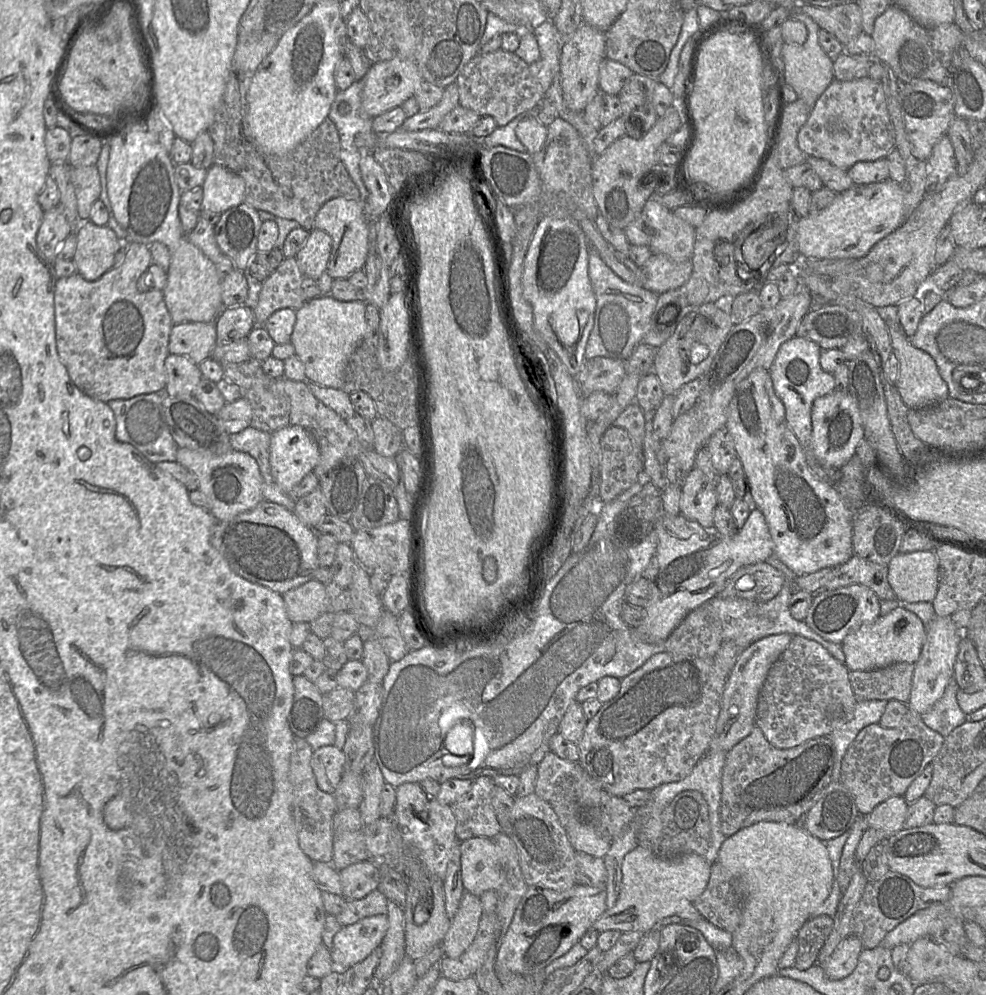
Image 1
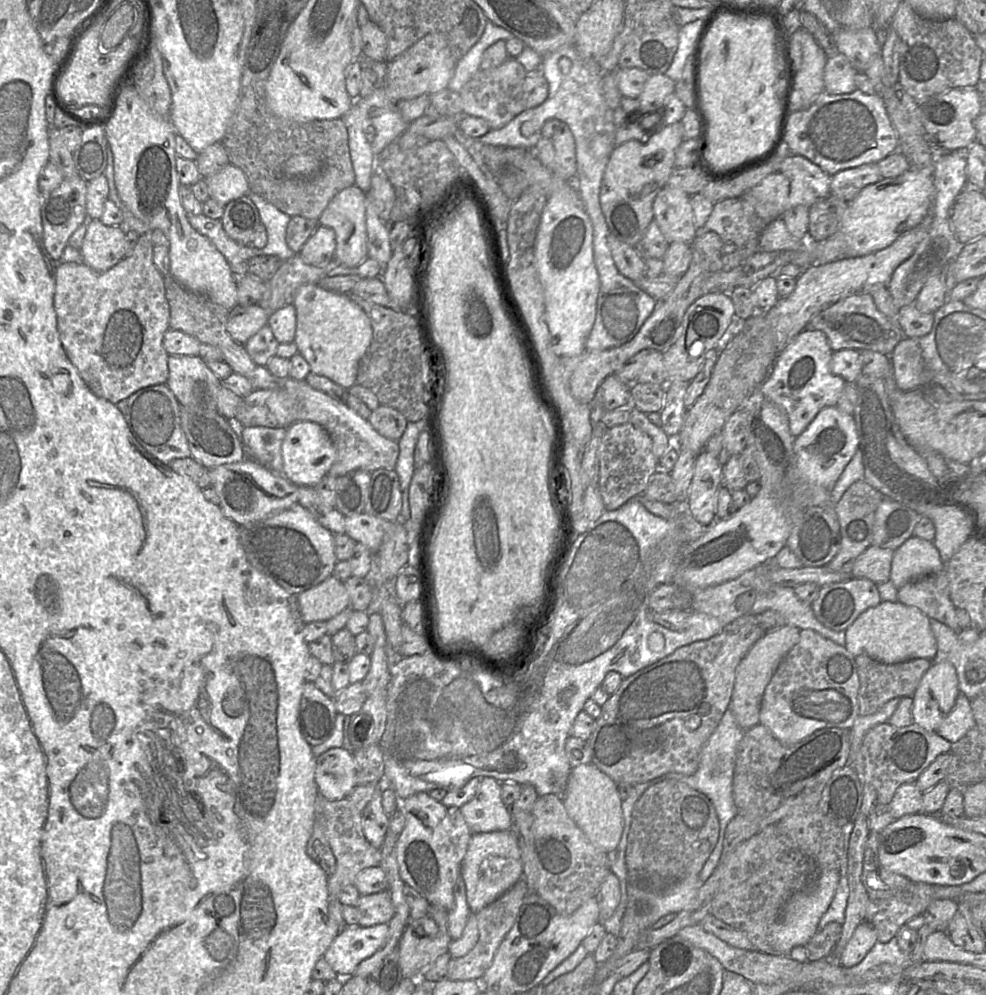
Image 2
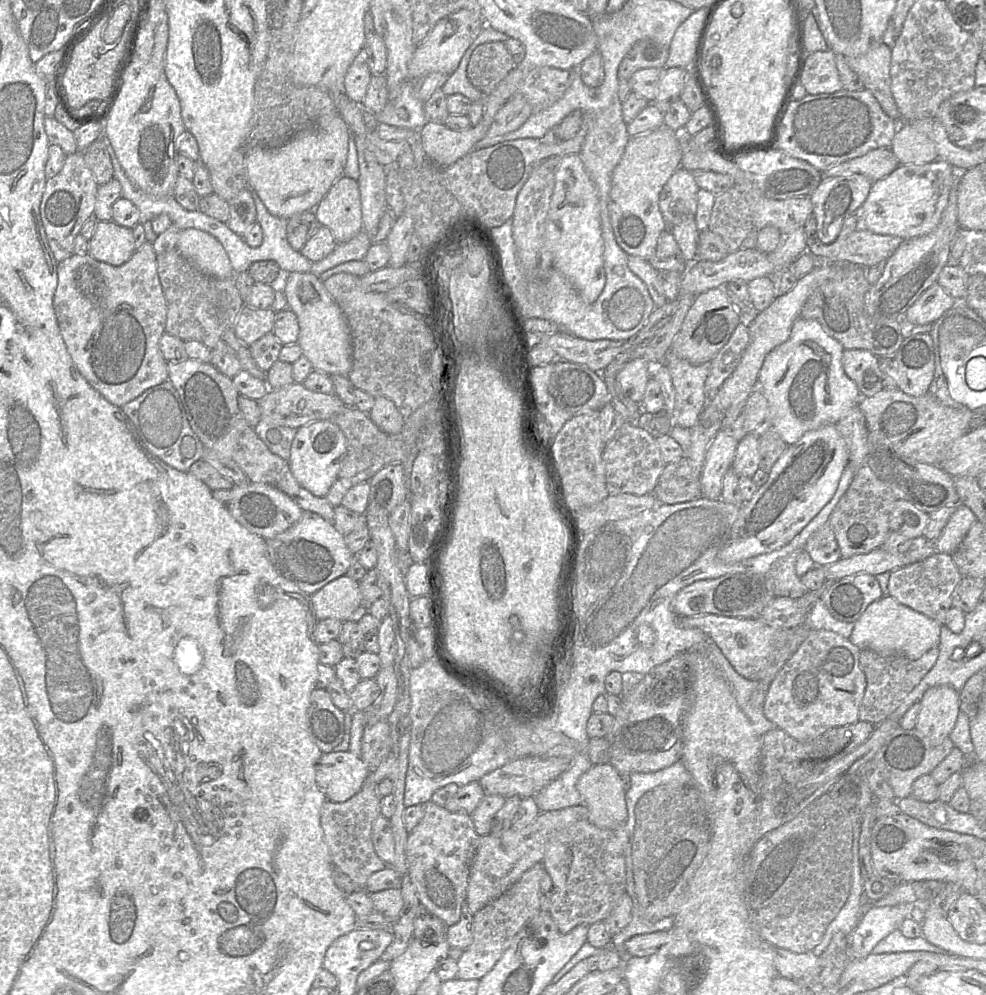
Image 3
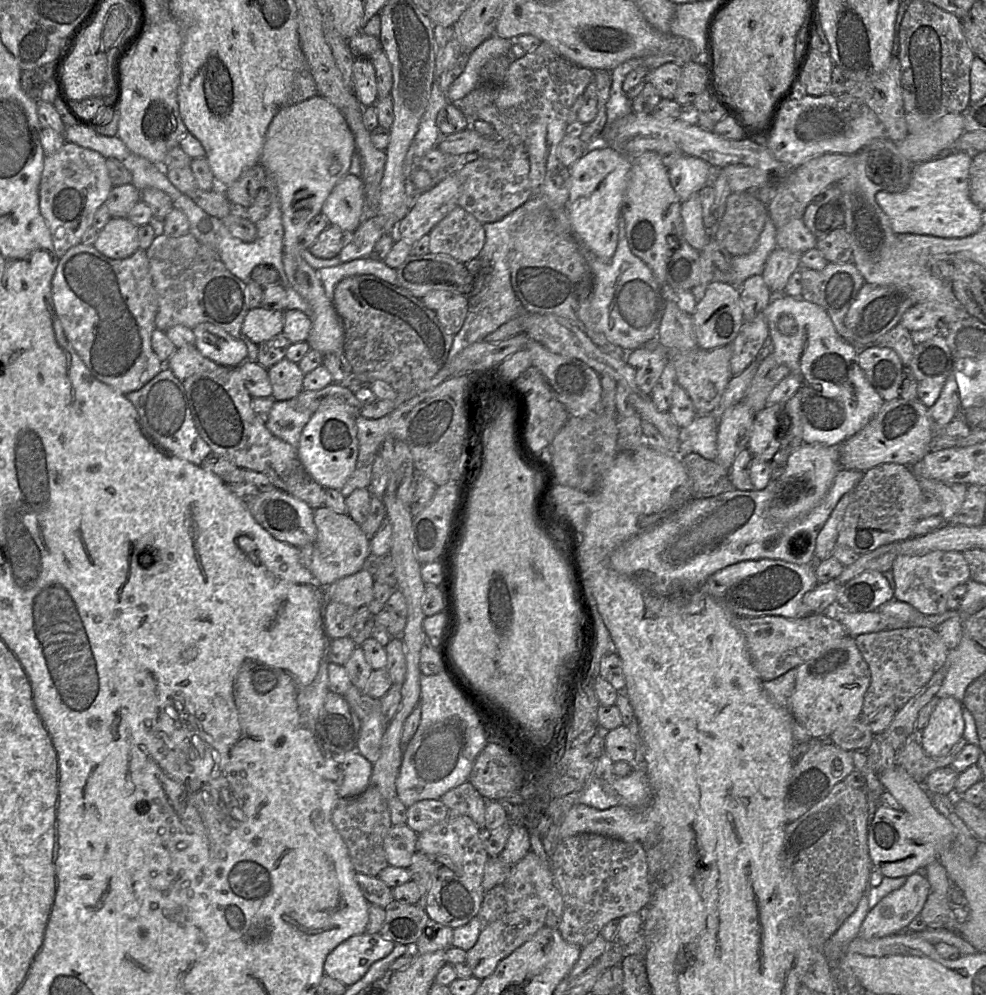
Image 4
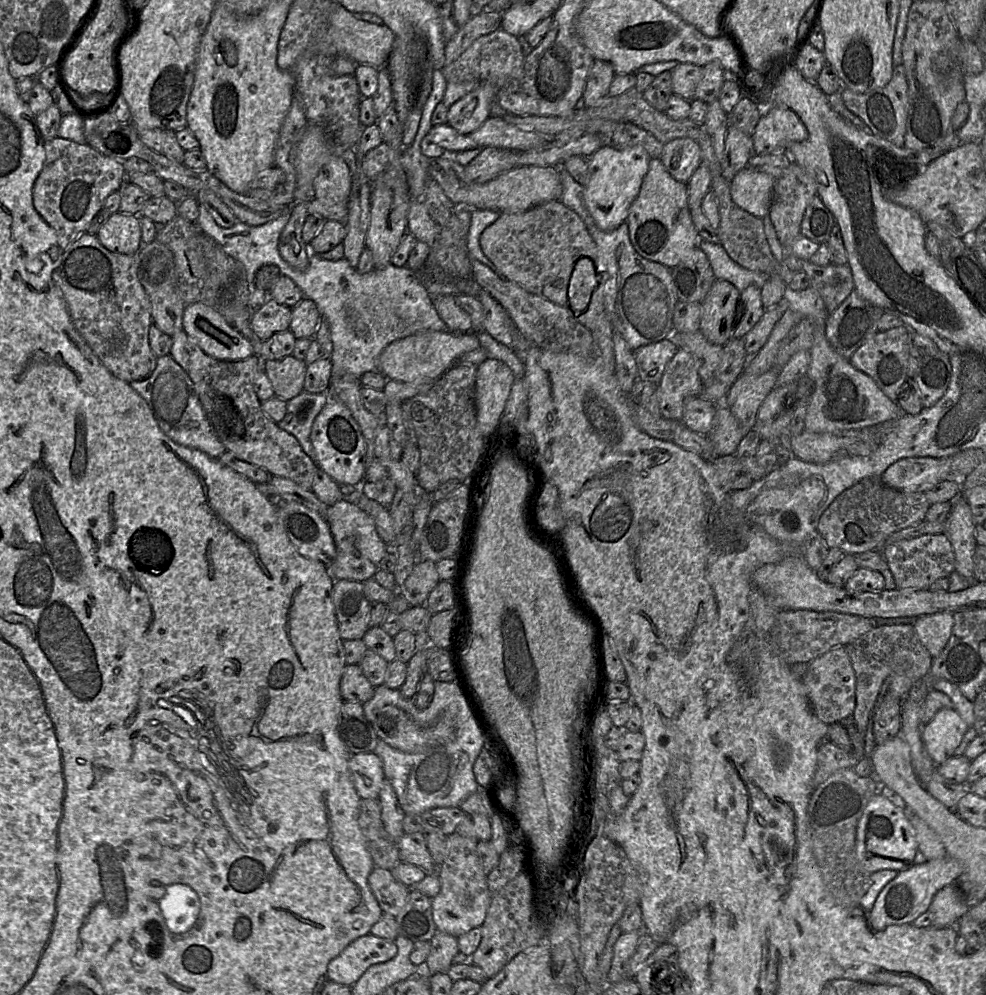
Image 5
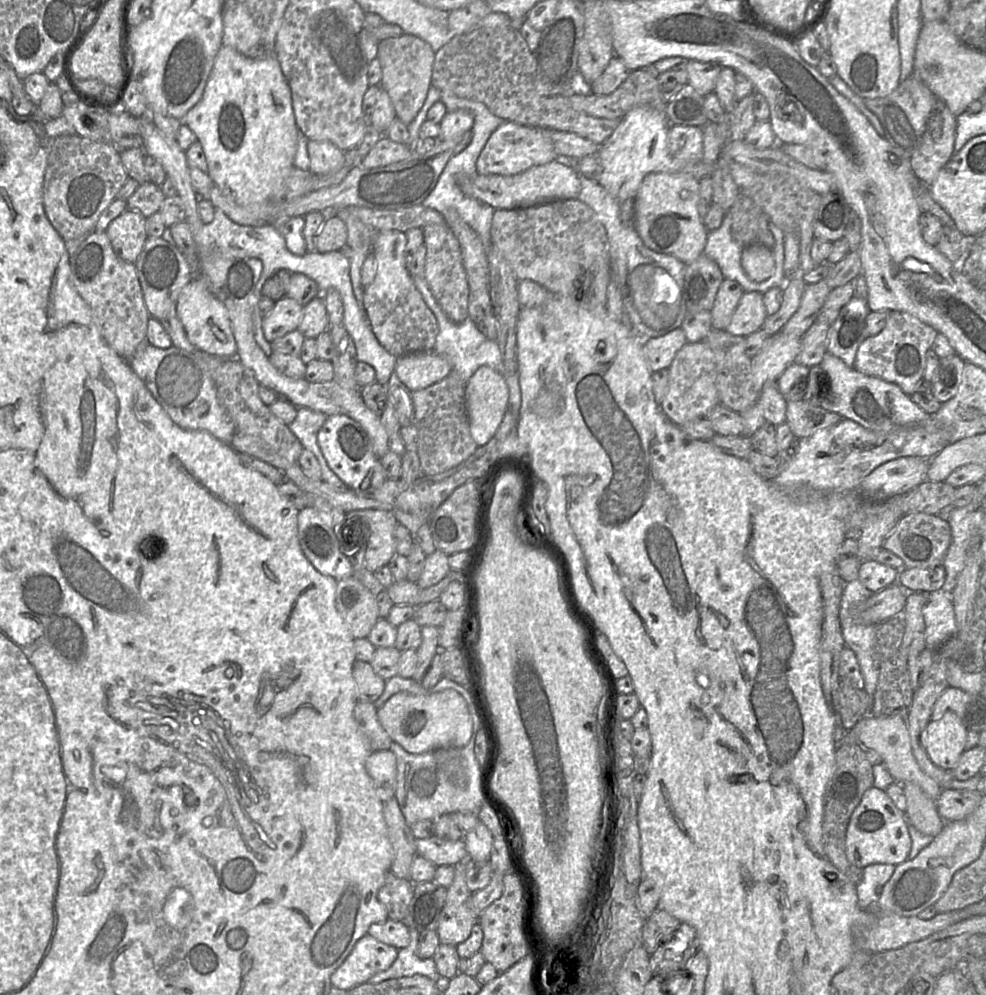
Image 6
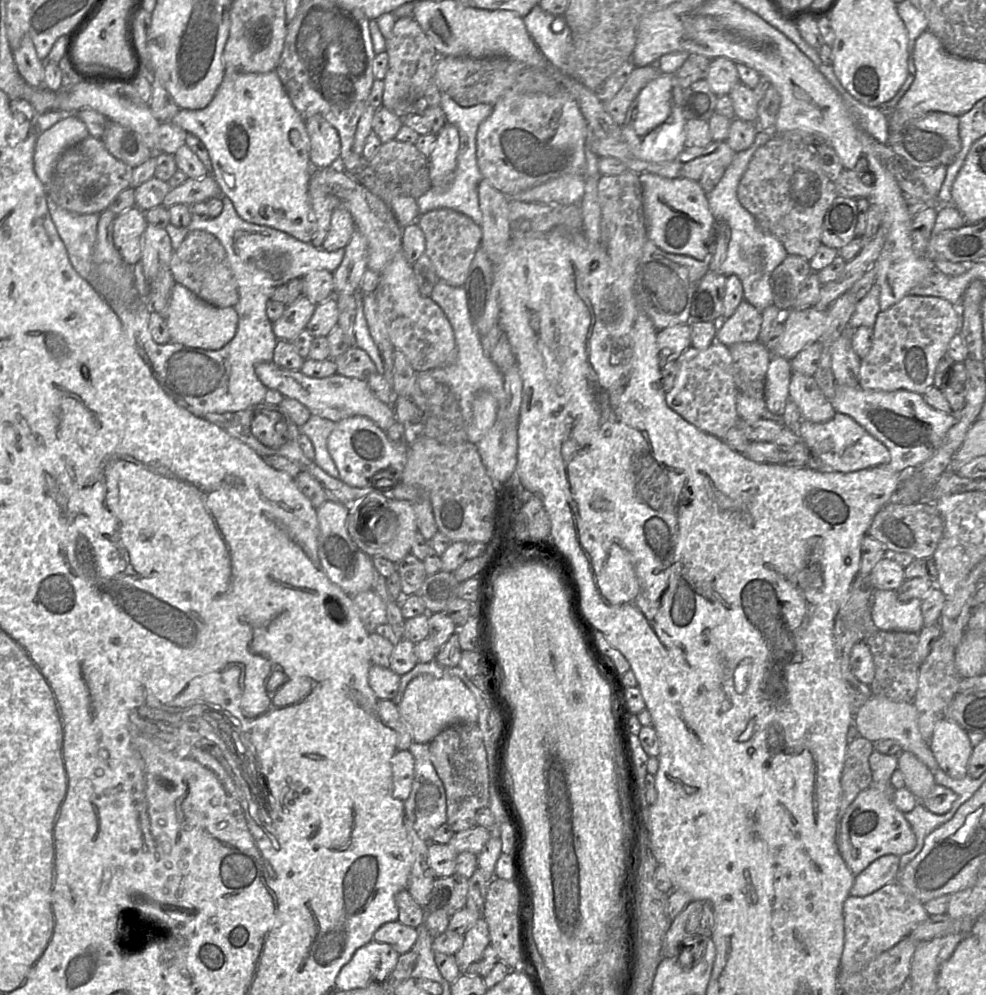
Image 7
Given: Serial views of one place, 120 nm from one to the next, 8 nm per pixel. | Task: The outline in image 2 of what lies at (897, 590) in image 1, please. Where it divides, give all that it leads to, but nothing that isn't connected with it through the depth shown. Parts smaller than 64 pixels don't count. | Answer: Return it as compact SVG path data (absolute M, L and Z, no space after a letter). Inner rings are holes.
M912 536L894 551L890 581L898 590L943 568L944 563L933 542Z

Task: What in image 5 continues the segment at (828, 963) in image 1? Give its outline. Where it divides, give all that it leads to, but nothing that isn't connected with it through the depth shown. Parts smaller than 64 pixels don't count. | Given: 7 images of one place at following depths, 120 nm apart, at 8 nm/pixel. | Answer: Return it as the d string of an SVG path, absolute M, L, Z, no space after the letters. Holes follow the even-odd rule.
M946 856L941 859L914 863L909 868L898 872L895 878L883 887L868 912L869 926L874 931L882 931L891 925L912 923L919 915L928 910L934 895L940 889L956 883L963 869L961 862Z

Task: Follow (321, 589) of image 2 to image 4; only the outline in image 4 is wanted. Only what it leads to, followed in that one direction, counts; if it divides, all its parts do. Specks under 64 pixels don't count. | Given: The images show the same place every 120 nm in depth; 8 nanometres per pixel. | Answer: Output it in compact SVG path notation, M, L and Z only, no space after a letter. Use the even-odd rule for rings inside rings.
M360 570L328 586L328 598L329 601L340 602L357 610L374 600L373 585L373 575Z

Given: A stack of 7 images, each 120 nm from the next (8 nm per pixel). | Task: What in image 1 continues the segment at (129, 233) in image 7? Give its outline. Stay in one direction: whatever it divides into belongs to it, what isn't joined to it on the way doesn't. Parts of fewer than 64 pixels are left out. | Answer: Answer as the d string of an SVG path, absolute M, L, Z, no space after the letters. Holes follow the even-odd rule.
M81 220L76 230L77 246L72 258L76 272L87 281L95 281L114 267L119 238L110 227Z

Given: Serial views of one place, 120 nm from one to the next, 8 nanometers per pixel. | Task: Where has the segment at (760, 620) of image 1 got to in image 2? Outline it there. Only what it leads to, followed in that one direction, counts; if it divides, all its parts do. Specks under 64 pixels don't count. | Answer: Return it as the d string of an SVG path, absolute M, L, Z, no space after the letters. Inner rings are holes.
M756 566L756 572L749 570L734 580L698 591L693 595L692 609L717 618L724 626L743 616L775 610L784 616L785 626L796 626L800 630L810 629L838 645L845 646L845 631L833 631L822 625L816 619L811 605L801 602L788 587L778 586L769 581L770 572Z

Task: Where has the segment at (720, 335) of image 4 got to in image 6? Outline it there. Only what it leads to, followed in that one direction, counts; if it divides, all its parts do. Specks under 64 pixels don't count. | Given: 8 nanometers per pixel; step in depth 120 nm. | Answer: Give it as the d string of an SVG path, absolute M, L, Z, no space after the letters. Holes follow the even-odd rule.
M724 278L718 288L713 308L710 311L713 330L726 330L743 293L739 283Z

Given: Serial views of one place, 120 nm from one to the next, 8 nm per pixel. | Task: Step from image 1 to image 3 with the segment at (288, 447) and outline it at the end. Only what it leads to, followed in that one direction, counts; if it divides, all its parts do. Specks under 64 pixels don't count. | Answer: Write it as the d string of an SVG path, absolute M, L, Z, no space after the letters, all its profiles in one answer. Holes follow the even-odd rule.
M318 420L297 428L288 463L292 475L302 487L315 496L326 497L347 453L348 443L340 427L331 420Z

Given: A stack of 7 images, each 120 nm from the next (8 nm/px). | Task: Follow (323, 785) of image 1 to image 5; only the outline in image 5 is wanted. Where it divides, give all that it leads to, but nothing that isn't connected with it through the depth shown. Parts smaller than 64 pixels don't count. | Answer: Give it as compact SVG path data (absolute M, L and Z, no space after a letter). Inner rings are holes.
M373 752L351 755L351 779L361 799L376 799L385 780L382 760Z

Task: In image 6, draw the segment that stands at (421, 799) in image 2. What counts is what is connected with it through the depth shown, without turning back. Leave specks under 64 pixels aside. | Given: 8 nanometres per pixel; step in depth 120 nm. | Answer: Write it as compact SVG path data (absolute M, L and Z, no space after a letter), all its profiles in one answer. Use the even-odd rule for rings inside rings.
M460 860L454 864L454 879L447 888L436 928L441 943L457 946L469 937L479 919L471 908L471 896L466 884L466 860Z

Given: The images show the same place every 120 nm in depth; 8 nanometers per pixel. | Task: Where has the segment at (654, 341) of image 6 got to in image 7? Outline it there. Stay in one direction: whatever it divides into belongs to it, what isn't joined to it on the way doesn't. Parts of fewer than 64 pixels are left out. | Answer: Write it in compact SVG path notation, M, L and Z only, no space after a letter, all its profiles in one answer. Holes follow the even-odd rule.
M678 324L657 332L658 360L662 369L666 364L675 361L691 346L689 324Z

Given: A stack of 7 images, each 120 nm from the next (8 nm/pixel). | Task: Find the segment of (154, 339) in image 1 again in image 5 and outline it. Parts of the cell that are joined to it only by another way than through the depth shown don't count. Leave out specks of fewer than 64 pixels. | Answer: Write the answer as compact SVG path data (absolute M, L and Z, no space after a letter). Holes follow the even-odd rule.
M86 232L83 235L81 235L74 243L70 244L65 249L61 264L53 272L53 280L56 283L56 285L60 288L63 294L70 317L72 319L72 322L76 330L86 341L86 343L89 345L89 347L97 356L97 358L100 360L100 362L105 366L105 368L115 377L127 383L131 383L133 381L141 381L150 377L156 368L156 362L157 362L156 361L157 357L151 350L149 343L149 330L153 324L152 315L151 315L151 303L138 277L138 269L139 269L138 253L129 254L129 255L112 253L100 243L96 235L89 234L88 232Z

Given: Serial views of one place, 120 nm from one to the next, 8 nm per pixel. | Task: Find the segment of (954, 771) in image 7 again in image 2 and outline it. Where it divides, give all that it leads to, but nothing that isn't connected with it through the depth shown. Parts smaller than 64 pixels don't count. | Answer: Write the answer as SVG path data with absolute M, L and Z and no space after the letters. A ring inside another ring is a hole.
M933 661L912 695L914 723L936 732L960 694L956 669L949 661Z

